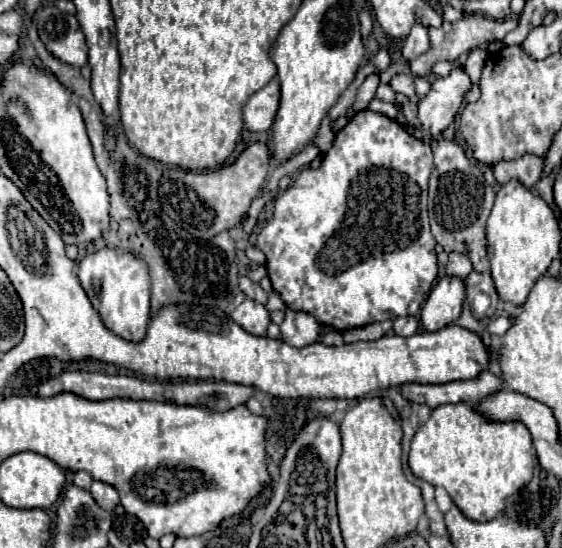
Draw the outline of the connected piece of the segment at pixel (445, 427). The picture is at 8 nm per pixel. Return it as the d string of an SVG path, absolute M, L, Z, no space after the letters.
M468 402L442 404L432 410L428 422L416 432L410 448L414 476L442 486L466 518L486 522L519 500L520 488L532 480L532 438L528 428L514 422L494 422Z

